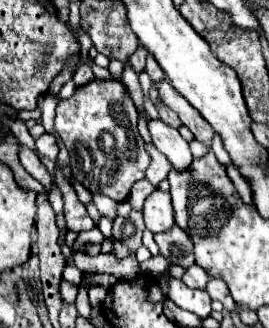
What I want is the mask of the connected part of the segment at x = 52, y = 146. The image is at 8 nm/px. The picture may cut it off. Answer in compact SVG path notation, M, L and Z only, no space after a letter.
M42 134L38 140L36 140L36 152L52 162L58 160L58 144L56 144L56 138L52 134Z

